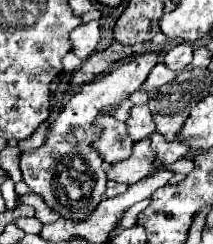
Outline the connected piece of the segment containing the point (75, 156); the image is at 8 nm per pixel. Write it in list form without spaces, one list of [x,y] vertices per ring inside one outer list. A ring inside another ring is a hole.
[[[158,52],[132,56],[128,62],[118,64],[118,68],[108,76],[80,86],[80,90],[70,96],[54,124],[50,124],[44,146],[22,154],[20,170],[24,182],[32,192],[42,196],[42,200],[64,218],[82,220],[88,212],[92,212],[92,208],[96,208],[96,204],[100,204],[108,178],[100,152],[92,148],[92,142],[98,140],[102,132],[102,128],[96,126],[94,120],[104,112],[118,110],[122,100],[126,100],[140,88],[150,70],[158,64],[158,58]]]

